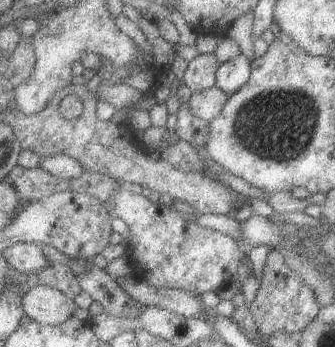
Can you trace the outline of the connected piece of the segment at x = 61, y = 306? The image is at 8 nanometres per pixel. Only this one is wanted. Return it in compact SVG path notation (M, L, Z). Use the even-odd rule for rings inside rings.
M38 285L24 297L27 314L46 326L63 325L75 317L75 309L79 308L75 298L69 297L56 287Z

